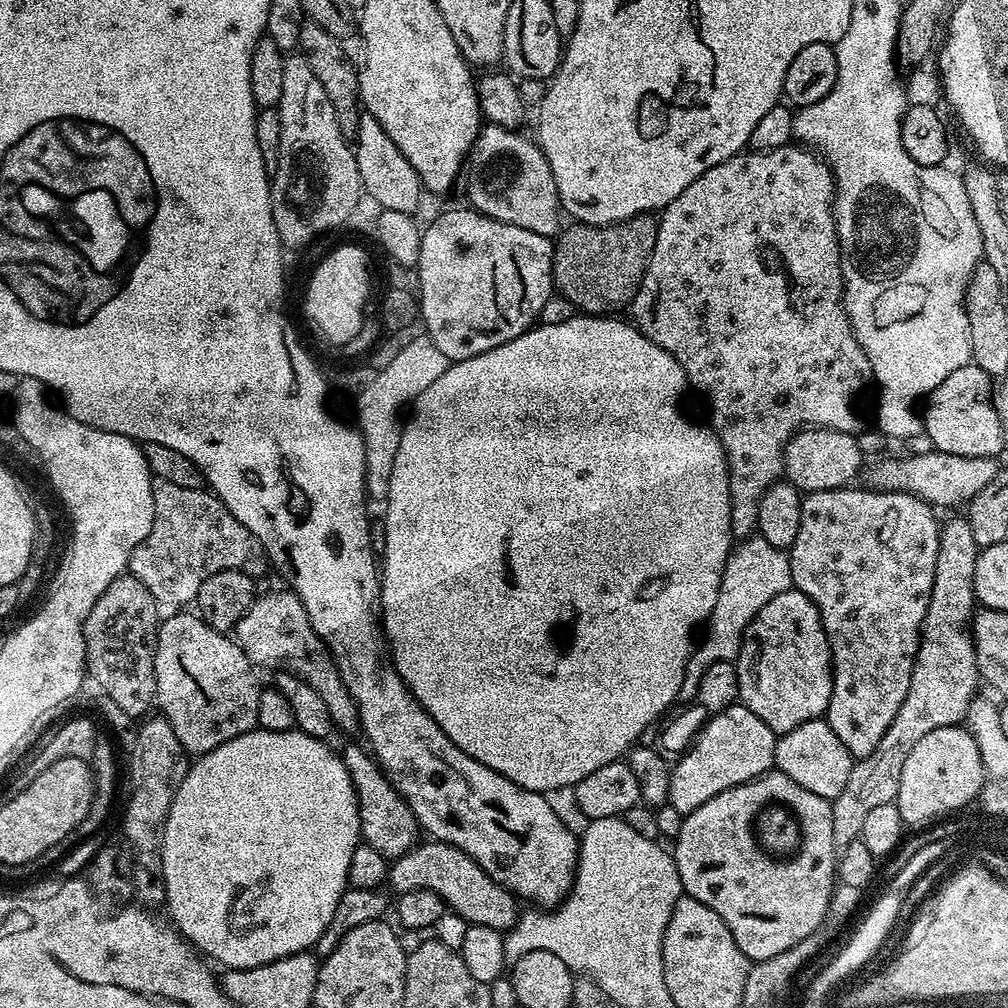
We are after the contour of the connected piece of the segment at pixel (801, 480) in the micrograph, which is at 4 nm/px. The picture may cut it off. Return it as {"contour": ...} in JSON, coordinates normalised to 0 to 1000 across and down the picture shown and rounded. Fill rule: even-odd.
{"contour":[[[796,425],[782,436],[778,444],[777,471],[782,479],[798,490],[844,481],[857,456],[857,448],[849,437],[852,436],[844,429],[832,429],[826,425]]]}

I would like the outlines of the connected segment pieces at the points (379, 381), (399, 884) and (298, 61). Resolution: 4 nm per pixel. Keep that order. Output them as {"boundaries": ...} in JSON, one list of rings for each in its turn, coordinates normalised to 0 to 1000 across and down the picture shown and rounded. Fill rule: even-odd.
{"boundaries":[[[[424,332],[404,340],[384,363],[373,367],[371,379],[353,394],[353,417],[361,435],[363,446],[363,474],[361,487],[377,498],[384,497],[387,470],[391,470],[391,454],[395,454],[395,438],[399,428],[397,412],[438,371],[442,371],[446,358]],[[402,404],[402,405],[401,405]]],[[[426,832],[424,836],[414,836],[412,841],[388,854],[384,880],[389,880],[393,887],[429,884],[464,918],[477,917],[499,926],[512,917],[513,890],[503,885],[494,875],[490,875],[490,871],[486,871],[486,867],[482,867],[482,863],[478,863],[478,859],[474,859],[474,855],[466,851],[466,847],[439,837],[437,833]]],[[[301,54],[287,55],[282,61],[282,73],[284,78],[276,104],[280,121],[278,160],[274,162],[274,170],[268,182],[272,224],[278,233],[279,242],[283,247],[290,248],[308,241],[313,234],[317,234],[320,230],[343,221],[348,216],[349,209],[357,202],[359,186],[350,144],[343,132],[335,125],[335,113],[331,113],[331,105],[327,105],[327,97],[323,89],[319,89],[319,81],[315,81],[315,73],[308,69],[308,62],[304,62]]]]}

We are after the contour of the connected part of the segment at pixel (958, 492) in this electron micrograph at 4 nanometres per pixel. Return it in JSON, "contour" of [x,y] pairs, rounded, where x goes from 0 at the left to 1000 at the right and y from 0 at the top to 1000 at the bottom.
{"contour":[[[928,446],[896,451],[890,456],[877,456],[874,460],[867,461],[861,468],[860,479],[875,488],[907,490],[930,505],[942,504],[946,500],[954,502],[965,496],[970,486],[979,482],[994,463],[993,457],[987,452],[958,454]]]}

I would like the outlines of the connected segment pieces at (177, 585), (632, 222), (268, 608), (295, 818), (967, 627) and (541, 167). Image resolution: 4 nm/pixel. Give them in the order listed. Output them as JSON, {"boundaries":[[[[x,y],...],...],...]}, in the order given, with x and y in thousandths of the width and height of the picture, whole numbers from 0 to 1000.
{"boundaries":[[[[152,475],[153,518],[149,530],[127,555],[126,566],[155,594],[156,600],[187,601],[196,589],[196,581],[220,565],[236,565],[248,572],[261,571],[268,557],[260,538],[209,487],[173,482],[173,478]]],[[[640,212],[612,222],[567,220],[564,223],[550,238],[548,281],[551,289],[564,298],[568,307],[579,312],[607,312],[610,306],[622,307],[635,287],[653,236],[652,215]]],[[[279,585],[255,591],[234,619],[232,634],[255,664],[270,663],[269,665],[287,667],[304,677],[308,685],[312,685],[318,690],[319,696],[323,696],[323,704],[327,704],[327,712],[336,725],[337,722],[341,726],[358,725],[353,693],[349,691],[347,685],[343,685],[343,677],[339,677],[335,661],[325,648],[325,642],[317,635],[317,630],[312,625],[293,587]]],[[[255,721],[212,744],[201,747],[195,753],[198,755],[195,758],[193,755],[188,761],[181,780],[177,780],[177,788],[169,800],[169,808],[163,820],[163,834],[159,840],[159,866],[163,868],[163,891],[175,924],[195,945],[201,946],[207,953],[215,952],[216,955],[223,956],[221,959],[226,962],[264,958],[273,952],[307,943],[315,935],[315,931],[319,931],[319,923],[327,919],[327,911],[331,911],[335,891],[339,891],[342,881],[346,880],[347,851],[351,851],[351,843],[353,838],[358,836],[359,830],[355,792],[349,773],[338,747],[328,746],[325,740],[322,735],[297,724],[269,726]]],[[[959,511],[944,512],[933,520],[927,581],[923,585],[923,601],[919,601],[917,619],[913,622],[913,640],[903,669],[903,685],[899,685],[899,692],[895,692],[887,716],[883,716],[879,728],[875,728],[875,736],[867,740],[867,748],[846,757],[835,788],[824,795],[830,842],[852,833],[857,813],[867,803],[888,795],[895,776],[895,760],[899,760],[903,744],[907,744],[923,724],[949,721],[959,711],[965,694],[969,693],[968,682],[974,679],[964,635],[965,610],[970,599],[966,585],[969,551]]],[[[481,122],[477,126],[468,144],[466,166],[462,171],[463,201],[479,214],[502,220],[506,224],[518,224],[518,228],[530,228],[530,232],[548,236],[558,226],[554,185],[550,181],[546,161],[541,157],[535,142],[528,137],[523,139],[518,132],[494,123]]]]}

